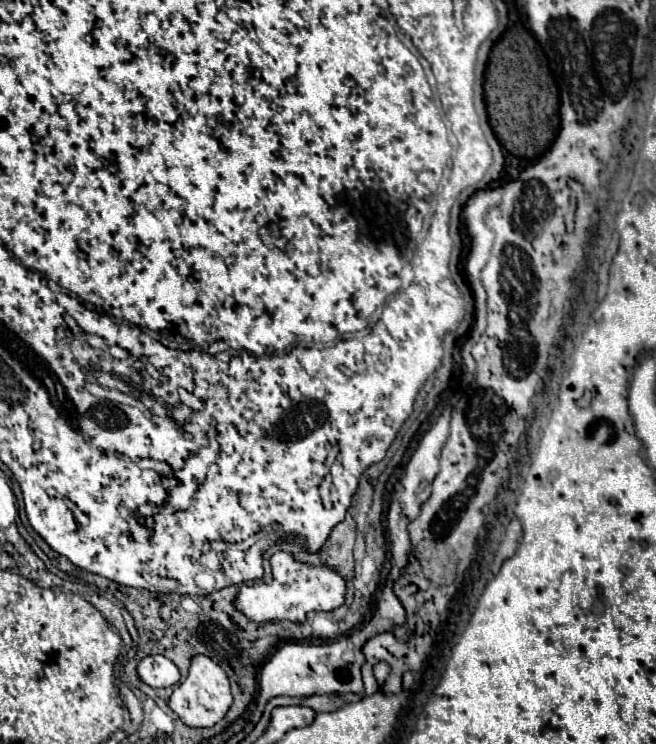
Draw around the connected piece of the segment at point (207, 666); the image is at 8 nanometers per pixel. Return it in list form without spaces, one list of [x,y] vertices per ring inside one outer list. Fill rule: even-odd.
[[[204,654],[192,656],[186,680],[178,688],[174,688],[174,692],[170,696],[170,708],[180,716],[180,720],[184,724],[196,726],[196,728],[206,728],[206,726],[214,726],[216,722],[220,722],[224,718],[224,714],[228,712],[230,704],[232,704],[230,684],[228,684],[228,676],[222,670],[222,666],[218,666],[212,658],[208,658]]]

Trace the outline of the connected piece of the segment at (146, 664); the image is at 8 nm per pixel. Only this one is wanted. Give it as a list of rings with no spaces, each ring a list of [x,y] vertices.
[[[156,654],[140,660],[138,678],[152,688],[162,688],[162,686],[174,686],[180,680],[180,672],[172,660],[166,660],[164,656]]]

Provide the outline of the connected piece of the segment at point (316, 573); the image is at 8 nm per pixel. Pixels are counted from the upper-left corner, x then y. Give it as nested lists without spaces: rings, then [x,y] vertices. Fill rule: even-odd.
[[[276,552],[270,558],[274,580],[270,584],[254,584],[254,586],[240,586],[240,594],[236,598],[238,610],[242,610],[250,620],[258,624],[276,622],[276,620],[292,620],[302,622],[308,612],[330,612],[344,602],[346,582],[344,578],[332,568],[316,568],[296,562],[286,552]]]

